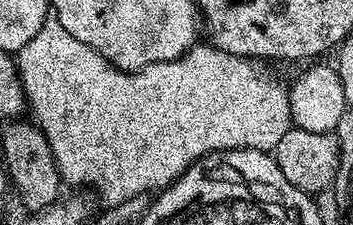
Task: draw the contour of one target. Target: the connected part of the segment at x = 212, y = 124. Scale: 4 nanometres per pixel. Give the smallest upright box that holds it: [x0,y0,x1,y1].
[16,16,294,208]

